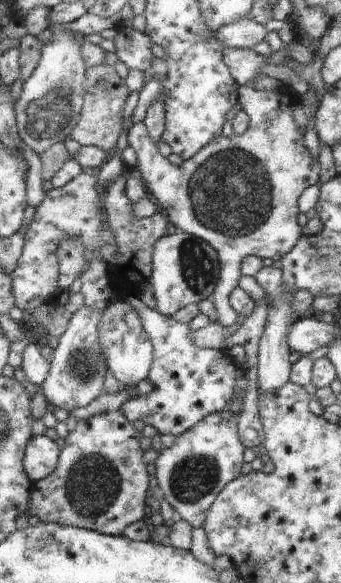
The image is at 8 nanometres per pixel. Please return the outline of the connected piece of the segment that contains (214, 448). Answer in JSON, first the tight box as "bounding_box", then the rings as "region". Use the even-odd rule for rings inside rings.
{"bounding_box":[156,370,248,528],"region":[[[237,370],[237,389],[231,403],[237,398],[241,400],[239,412],[230,411],[229,404],[225,410],[207,416],[193,430],[178,436],[171,447],[165,447],[157,459],[156,477],[165,498],[173,506],[177,517],[187,520],[195,528],[204,528],[207,516],[210,515],[219,495],[234,480],[244,475],[246,444],[243,444],[240,435],[239,419],[245,412],[244,399],[248,386],[246,374]]]}

